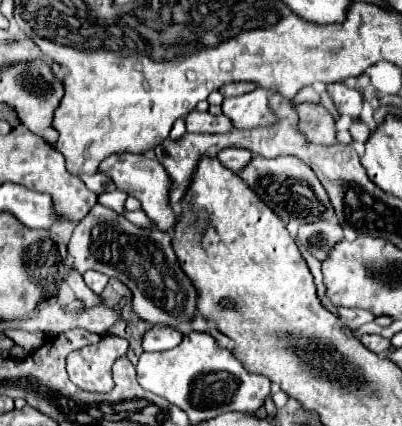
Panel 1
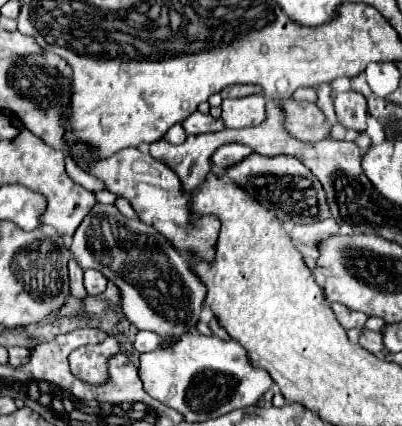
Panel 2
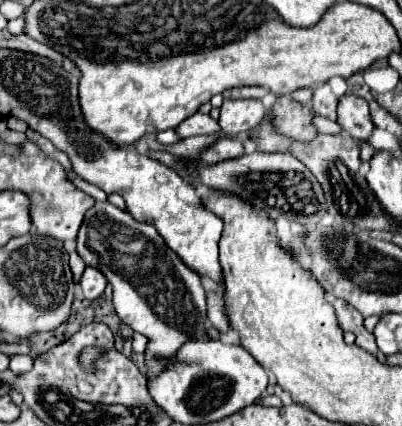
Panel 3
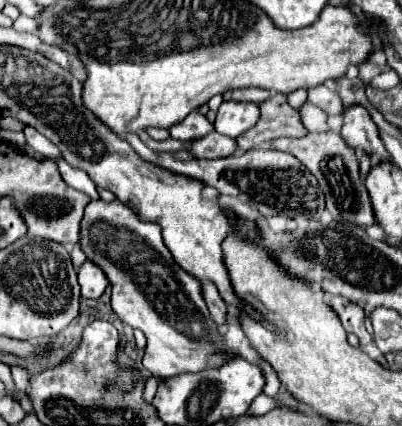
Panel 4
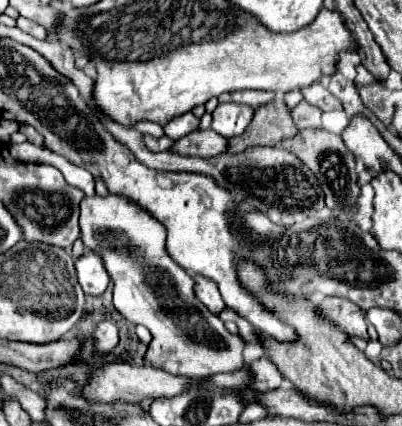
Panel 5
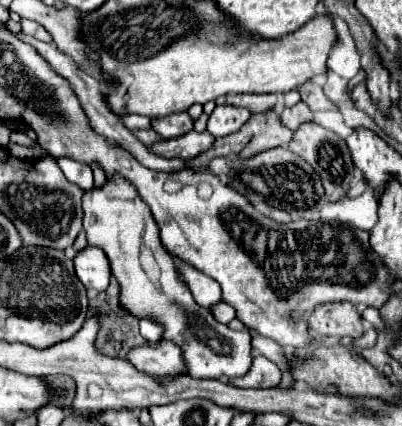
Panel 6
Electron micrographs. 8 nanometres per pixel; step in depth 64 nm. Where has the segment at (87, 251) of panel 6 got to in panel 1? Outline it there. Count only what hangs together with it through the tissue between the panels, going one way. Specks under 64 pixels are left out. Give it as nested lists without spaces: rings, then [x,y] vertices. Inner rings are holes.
[[[88,270],[84,274],[84,280],[88,284],[88,288],[92,288],[96,294],[102,294],[102,290],[106,288],[108,284],[108,276],[104,276],[102,272],[96,272],[96,270]]]

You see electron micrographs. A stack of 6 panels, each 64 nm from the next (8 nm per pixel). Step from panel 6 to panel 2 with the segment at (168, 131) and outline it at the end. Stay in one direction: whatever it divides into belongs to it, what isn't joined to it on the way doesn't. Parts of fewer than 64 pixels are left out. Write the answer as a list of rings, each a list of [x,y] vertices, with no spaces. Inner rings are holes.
[[[194,112],[182,122],[186,134],[202,134],[202,132],[220,132],[224,128],[222,118],[212,118],[210,114]]]

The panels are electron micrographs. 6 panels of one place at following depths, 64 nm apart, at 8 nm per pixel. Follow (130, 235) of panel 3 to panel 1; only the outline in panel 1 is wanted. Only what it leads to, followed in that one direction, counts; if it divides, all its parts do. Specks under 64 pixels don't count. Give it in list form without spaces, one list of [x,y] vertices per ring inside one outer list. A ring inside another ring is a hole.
[[[96,202],[92,210],[76,224],[68,246],[72,266],[80,274],[86,270],[98,270],[124,282],[134,294],[132,306],[142,320],[160,326],[180,326],[182,322],[192,320],[196,310],[196,290],[172,252],[168,232],[142,230]]]

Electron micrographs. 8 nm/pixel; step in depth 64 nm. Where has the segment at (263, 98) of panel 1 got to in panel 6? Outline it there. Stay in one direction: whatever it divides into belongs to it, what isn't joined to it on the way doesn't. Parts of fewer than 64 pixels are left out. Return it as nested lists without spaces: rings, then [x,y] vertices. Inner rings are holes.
[[[232,104],[216,106],[208,120],[208,132],[218,138],[228,136],[232,132],[238,132],[248,122],[250,116],[252,116],[252,112],[248,108],[240,108],[240,106],[232,106]]]

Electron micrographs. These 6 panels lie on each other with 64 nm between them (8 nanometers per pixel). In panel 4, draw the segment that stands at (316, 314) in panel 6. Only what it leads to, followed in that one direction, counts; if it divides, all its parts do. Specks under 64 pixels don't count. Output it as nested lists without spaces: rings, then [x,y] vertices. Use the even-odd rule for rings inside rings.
[[[334,296],[330,300],[330,306],[332,310],[338,314],[342,326],[346,332],[352,332],[355,334],[360,342],[361,347],[370,344],[373,341],[373,337],[365,328],[364,310],[358,308],[356,304],[352,304],[350,300],[344,300],[342,296]]]

